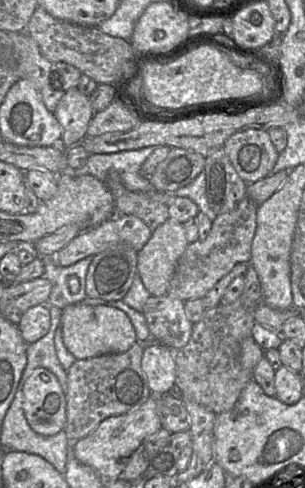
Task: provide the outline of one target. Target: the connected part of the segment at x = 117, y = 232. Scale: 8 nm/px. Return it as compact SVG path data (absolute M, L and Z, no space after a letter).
M115 214L99 225L80 232L55 254L54 259L65 267L116 244L128 244L138 252L151 234L150 228L137 216Z

